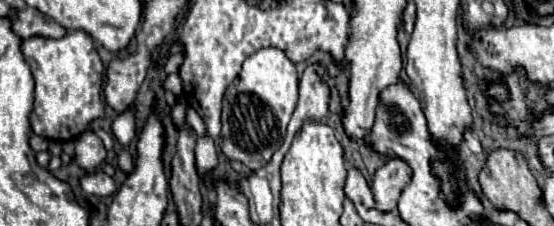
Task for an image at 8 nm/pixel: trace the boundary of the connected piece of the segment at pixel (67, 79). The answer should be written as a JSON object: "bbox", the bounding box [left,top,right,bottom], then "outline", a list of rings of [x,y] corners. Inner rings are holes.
{"bbox":[22,30,104,142],"outline":[[[78,30],[70,32],[60,40],[34,36],[22,42],[22,52],[26,60],[36,62],[36,100],[30,116],[32,132],[46,138],[68,142],[90,128],[96,118],[104,116],[102,102],[102,60],[94,48],[94,40]]]}

